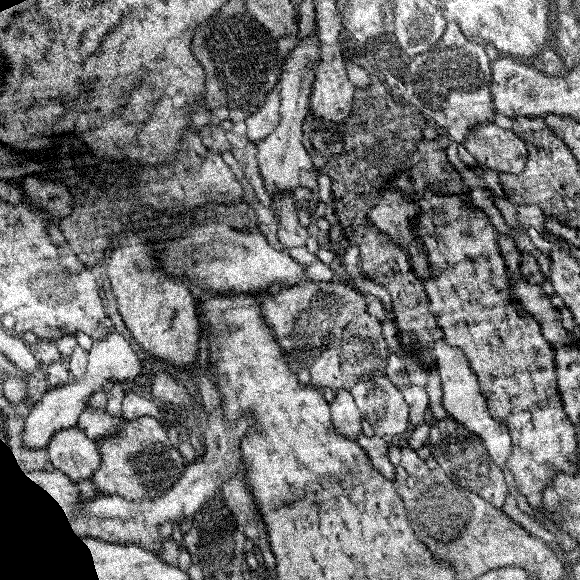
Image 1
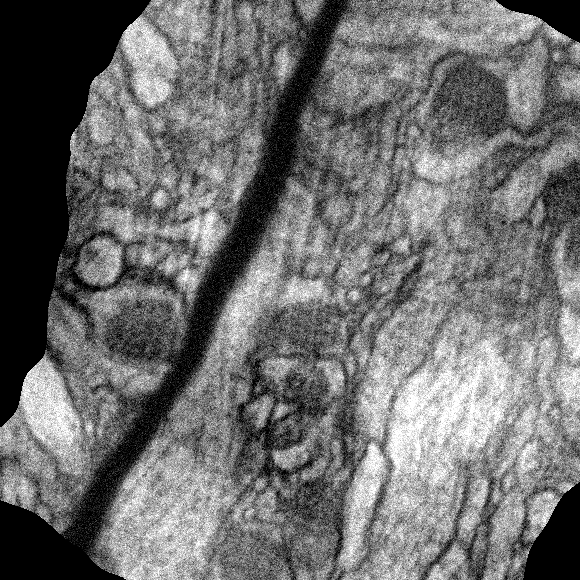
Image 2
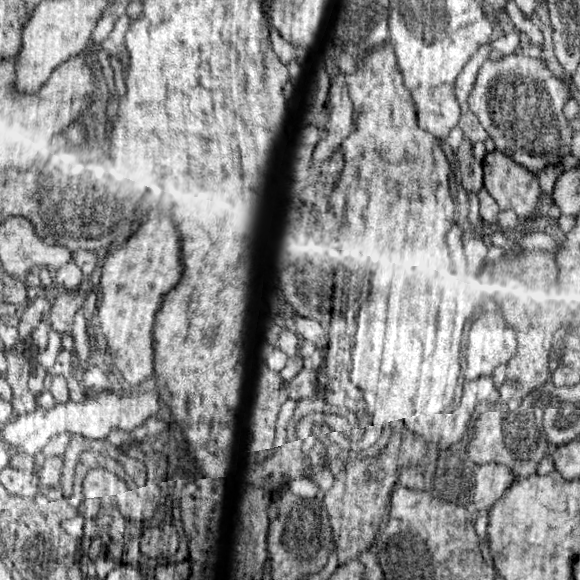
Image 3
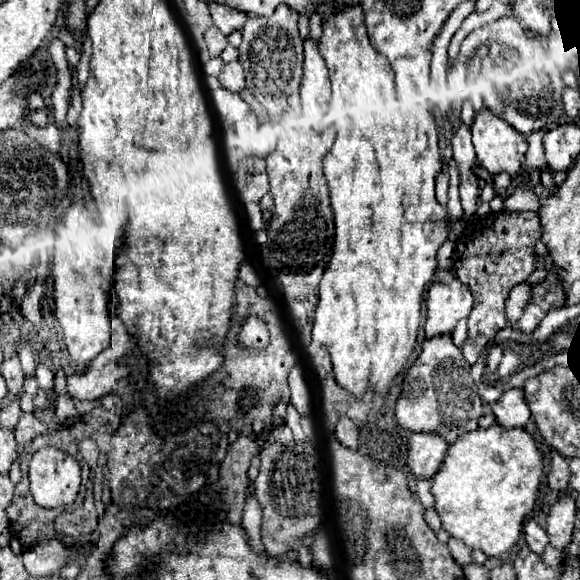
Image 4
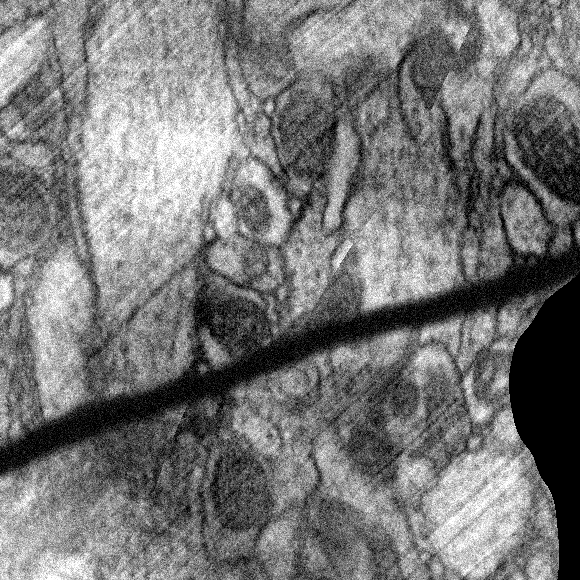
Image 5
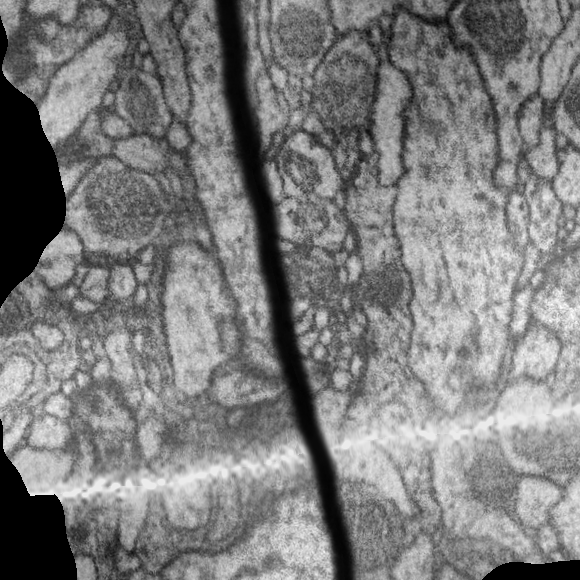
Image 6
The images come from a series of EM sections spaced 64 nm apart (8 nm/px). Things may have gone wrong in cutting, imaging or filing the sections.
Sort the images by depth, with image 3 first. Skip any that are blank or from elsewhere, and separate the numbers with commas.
3, 4, 5, 6, 2, 1

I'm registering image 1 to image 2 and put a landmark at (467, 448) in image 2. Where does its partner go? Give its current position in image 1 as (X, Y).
(496, 280)

